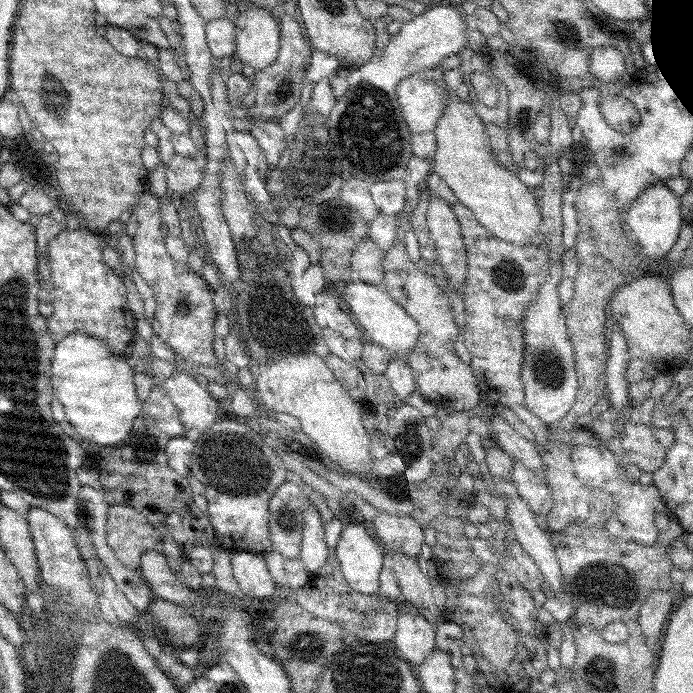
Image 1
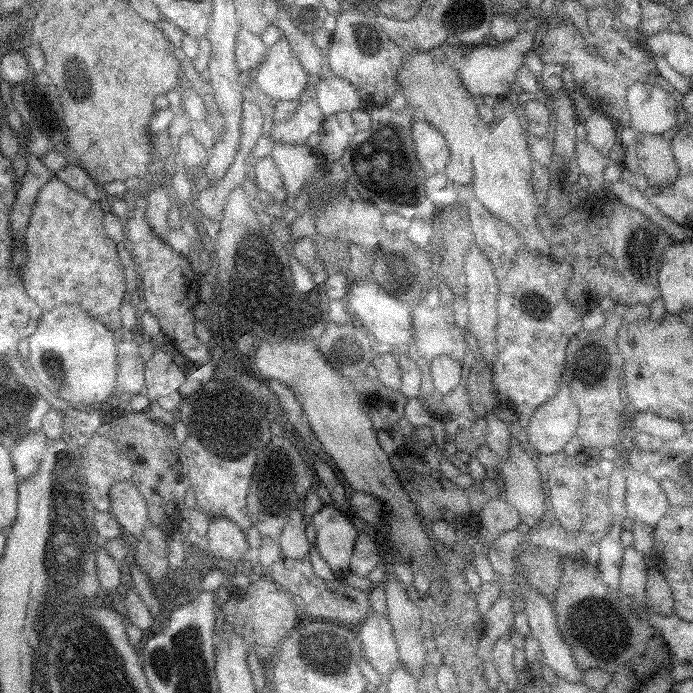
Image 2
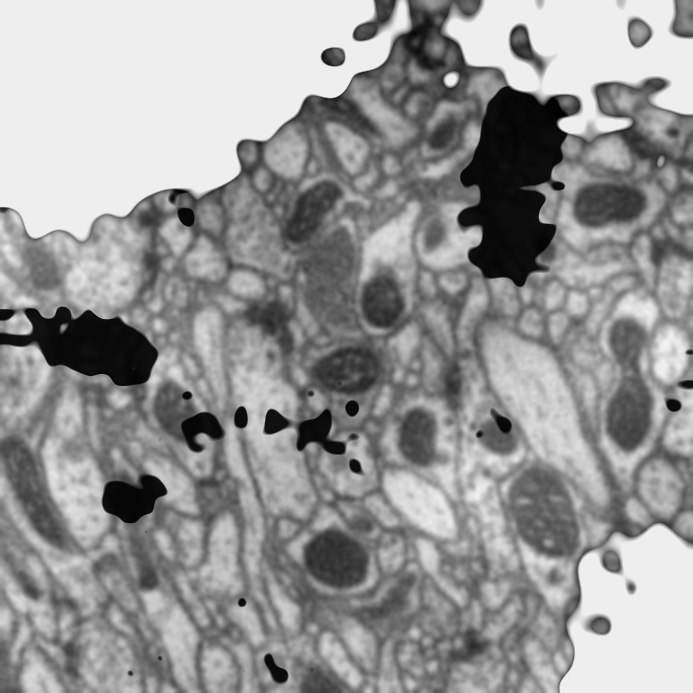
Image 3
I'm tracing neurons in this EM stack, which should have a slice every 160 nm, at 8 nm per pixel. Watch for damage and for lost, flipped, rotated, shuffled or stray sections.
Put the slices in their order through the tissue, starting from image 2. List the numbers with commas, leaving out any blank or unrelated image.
2, 1, 3

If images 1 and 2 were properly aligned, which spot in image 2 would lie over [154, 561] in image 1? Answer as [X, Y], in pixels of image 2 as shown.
[133, 508]

